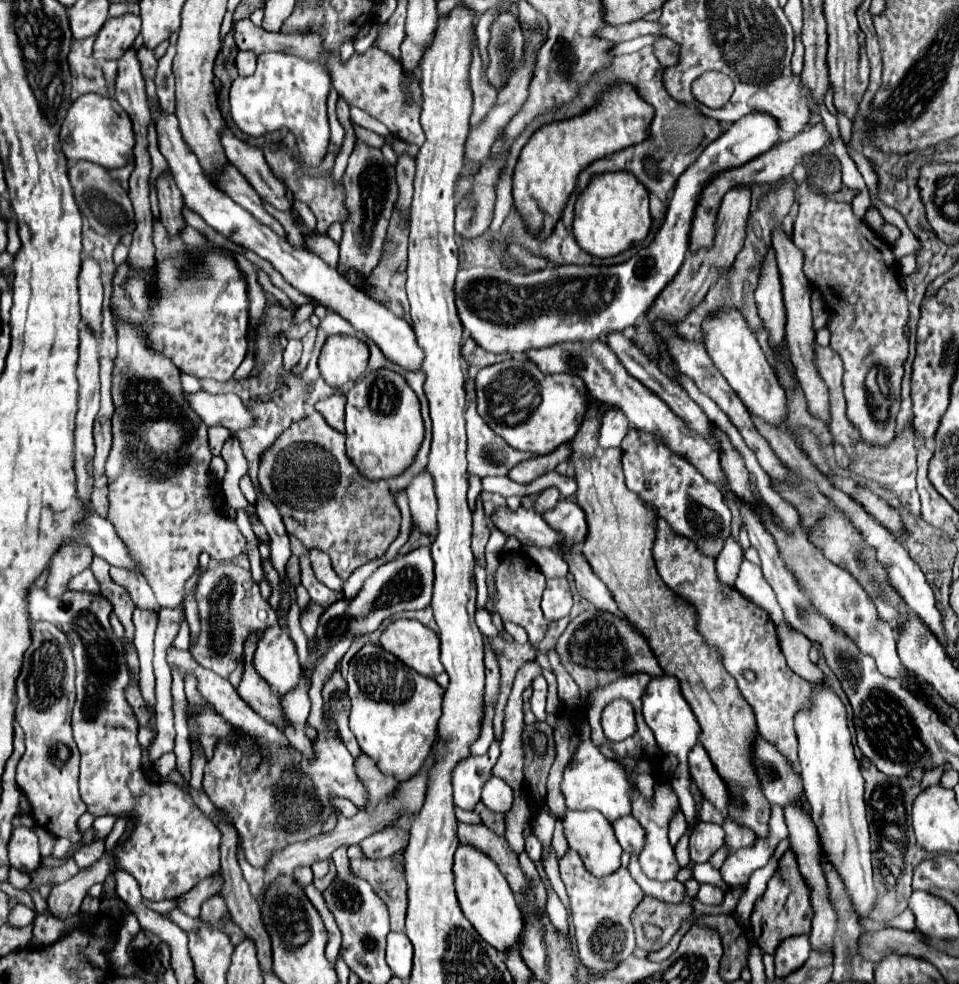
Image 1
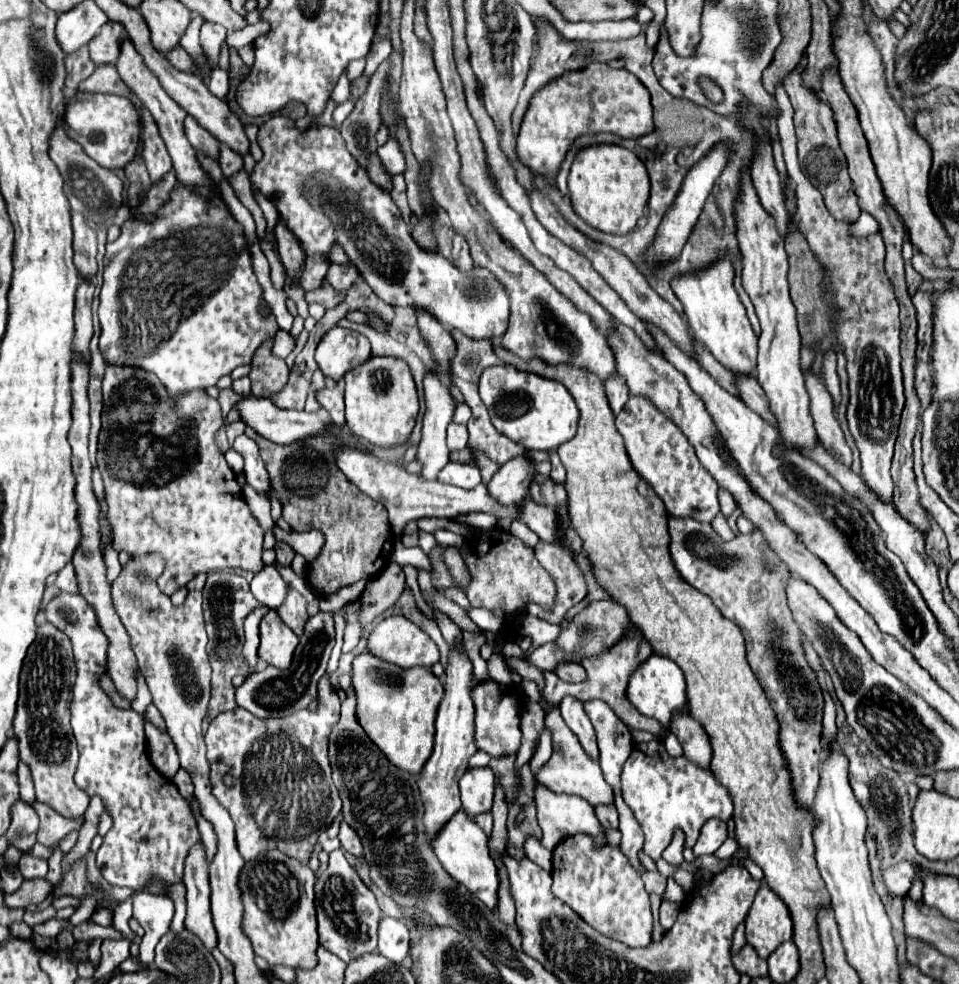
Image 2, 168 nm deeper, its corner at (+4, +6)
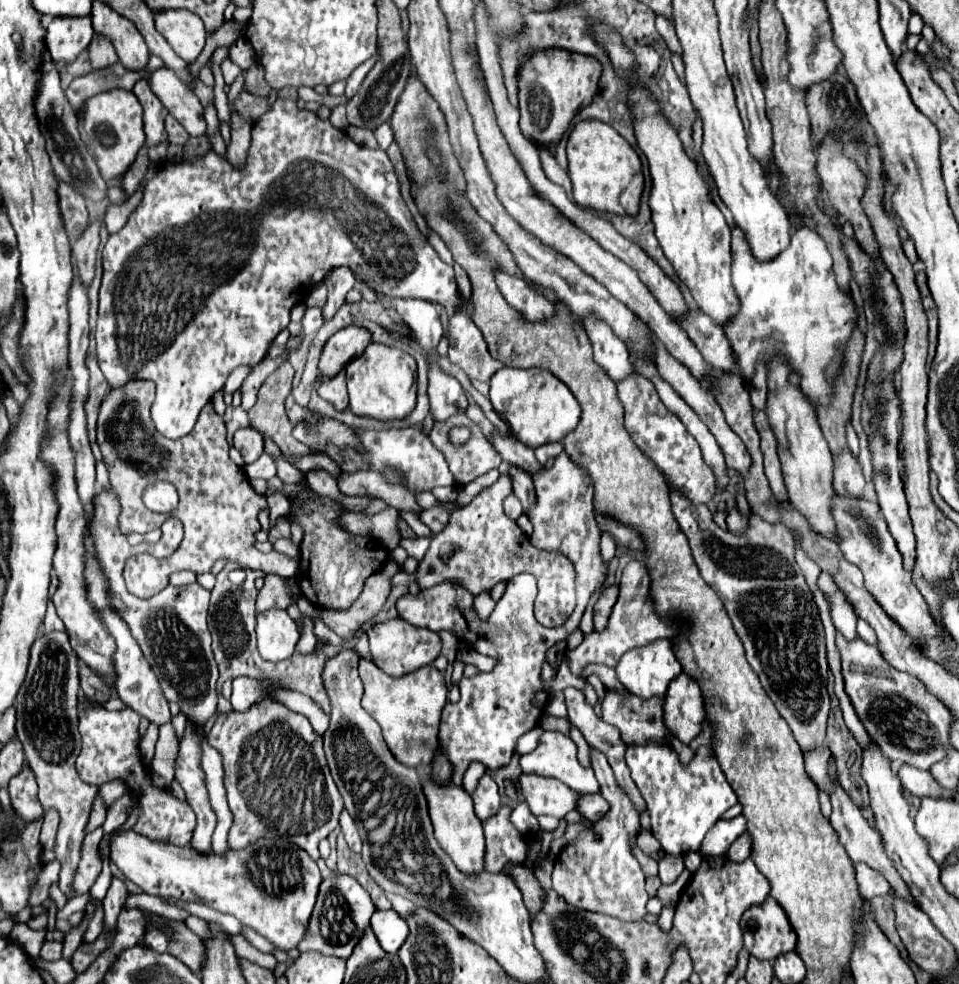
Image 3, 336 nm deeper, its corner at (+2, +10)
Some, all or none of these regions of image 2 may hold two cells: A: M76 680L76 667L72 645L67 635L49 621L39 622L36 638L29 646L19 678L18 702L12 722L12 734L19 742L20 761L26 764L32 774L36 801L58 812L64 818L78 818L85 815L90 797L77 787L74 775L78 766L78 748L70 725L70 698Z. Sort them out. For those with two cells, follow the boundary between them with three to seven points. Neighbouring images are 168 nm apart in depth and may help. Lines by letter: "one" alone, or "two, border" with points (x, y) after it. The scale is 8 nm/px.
A: one

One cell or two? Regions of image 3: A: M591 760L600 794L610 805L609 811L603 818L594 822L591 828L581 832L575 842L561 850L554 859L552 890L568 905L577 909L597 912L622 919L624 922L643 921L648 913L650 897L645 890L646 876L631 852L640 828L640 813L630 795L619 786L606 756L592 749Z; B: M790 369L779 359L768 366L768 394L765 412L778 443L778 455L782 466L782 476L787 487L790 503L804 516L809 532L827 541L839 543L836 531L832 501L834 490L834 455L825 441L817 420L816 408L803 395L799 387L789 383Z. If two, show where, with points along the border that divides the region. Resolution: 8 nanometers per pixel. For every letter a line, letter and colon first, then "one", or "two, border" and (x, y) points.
A: one
B: one

